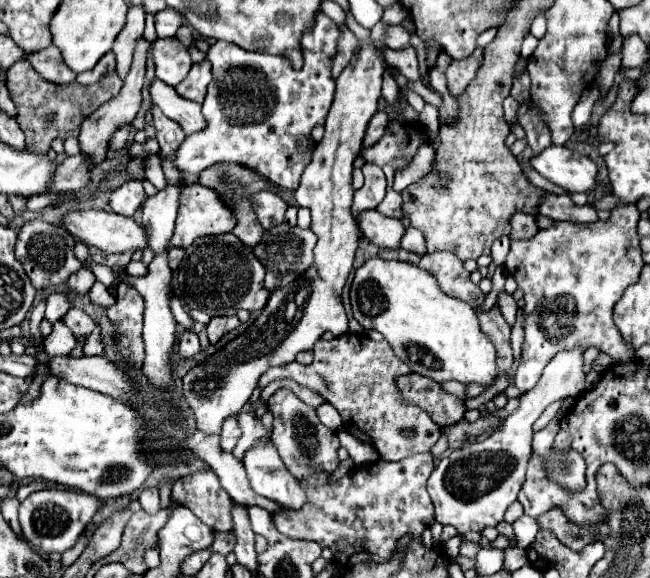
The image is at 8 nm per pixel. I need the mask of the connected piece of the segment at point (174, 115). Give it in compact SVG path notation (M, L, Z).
M154 80L150 84L150 96L152 102L174 122L178 122L186 134L192 134L196 130L202 130L206 126L200 104L192 100L184 100L180 94L176 94L176 88L170 84L164 84L162 80Z

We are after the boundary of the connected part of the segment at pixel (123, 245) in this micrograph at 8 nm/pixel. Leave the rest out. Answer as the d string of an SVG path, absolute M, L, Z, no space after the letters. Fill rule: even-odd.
M82 210L68 212L62 220L66 228L78 242L96 246L102 252L124 252L146 248L146 232L134 222L134 218L124 218L116 212L106 210Z

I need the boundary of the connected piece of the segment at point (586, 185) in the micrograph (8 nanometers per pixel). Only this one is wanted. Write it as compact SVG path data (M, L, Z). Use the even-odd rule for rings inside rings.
M548 146L530 158L530 166L566 192L590 192L596 188L596 164L564 146Z

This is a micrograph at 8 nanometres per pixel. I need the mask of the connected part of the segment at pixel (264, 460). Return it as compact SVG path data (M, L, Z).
M270 438L260 440L252 450L244 452L242 462L256 494L276 500L286 508L298 510L304 504L304 488L300 488L300 482L284 468Z

